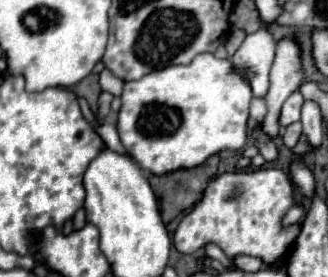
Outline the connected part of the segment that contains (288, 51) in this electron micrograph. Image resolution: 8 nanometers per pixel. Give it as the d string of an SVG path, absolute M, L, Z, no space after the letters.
M282 38L276 48L276 58L270 70L270 88L266 94L268 112L262 122L262 132L274 140L280 130L280 110L286 98L298 90L302 84L302 64L300 64L300 50L298 44Z

